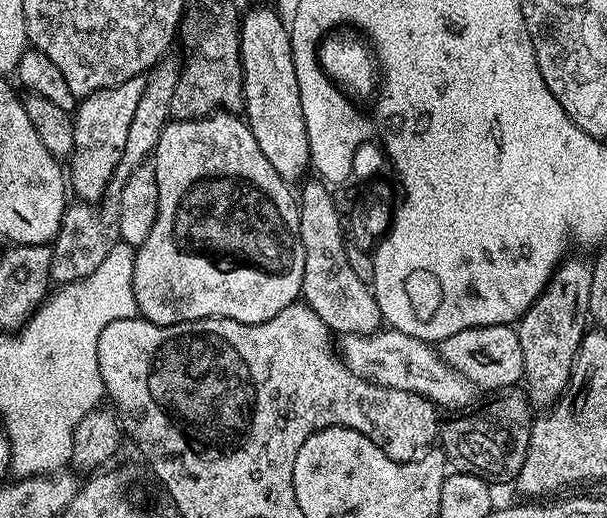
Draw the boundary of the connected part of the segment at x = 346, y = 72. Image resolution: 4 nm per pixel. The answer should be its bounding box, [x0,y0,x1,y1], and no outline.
[315,19,386,122]

